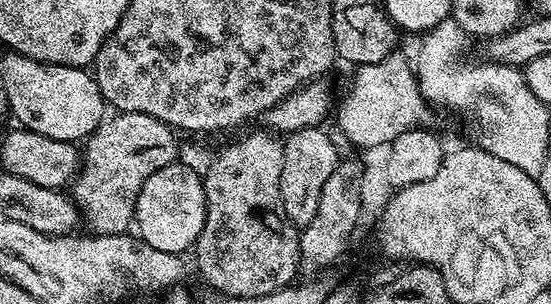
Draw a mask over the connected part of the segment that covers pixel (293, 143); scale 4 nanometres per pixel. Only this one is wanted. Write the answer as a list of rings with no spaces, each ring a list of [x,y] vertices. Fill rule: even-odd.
[[[320,127],[299,129],[287,134],[284,141],[280,194],[285,215],[297,227],[308,225],[310,219],[314,219],[318,211],[318,199],[322,199],[322,187],[326,187],[332,173],[338,169],[336,145],[323,133],[324,131]]]

